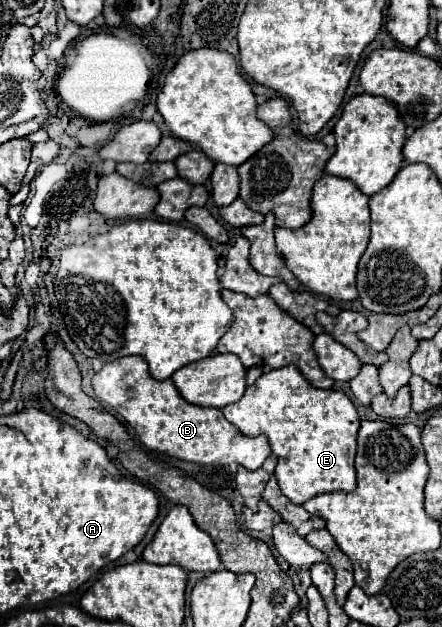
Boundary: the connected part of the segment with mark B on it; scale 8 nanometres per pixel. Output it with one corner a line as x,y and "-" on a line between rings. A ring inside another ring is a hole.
125,356
105,364
93,376
93,388
101,402
115,408
135,430
139,440
155,452
175,456
185,462
197,464
241,464
249,470
257,470
271,454
265,436
243,436
233,424
229,424
219,408
201,408
189,404
177,392
171,380
155,380
147,370
147,362
141,356

